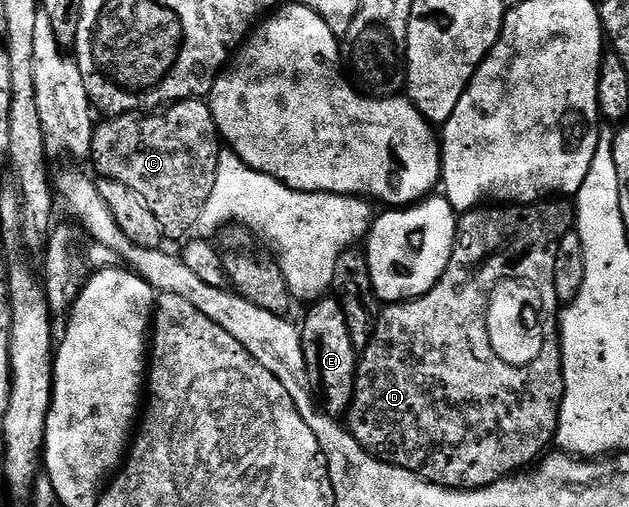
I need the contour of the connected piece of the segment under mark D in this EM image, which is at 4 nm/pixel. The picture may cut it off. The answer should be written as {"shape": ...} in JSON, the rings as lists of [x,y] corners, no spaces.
{"shape":[[[546,199],[531,205],[506,204],[504,207],[478,207],[470,209],[468,213],[460,214],[453,254],[441,280],[435,283],[435,287],[431,287],[431,291],[427,291],[421,297],[386,304],[377,314],[377,326],[367,347],[360,350],[357,381],[353,385],[353,402],[350,403],[347,410],[347,418],[349,417],[347,428],[353,438],[372,457],[378,457],[379,460],[386,461],[389,465],[397,465],[401,469],[411,471],[415,476],[422,477],[424,481],[442,485],[444,489],[482,489],[501,480],[502,477],[516,474],[518,471],[532,466],[554,444],[559,423],[559,411],[561,410],[563,388],[561,377],[541,375],[543,379],[539,383],[539,391],[535,391],[535,387],[529,385],[525,375],[521,381],[521,375],[515,373],[517,366],[513,366],[512,370],[501,367],[503,360],[499,359],[494,348],[491,347],[490,336],[485,329],[485,322],[481,319],[481,313],[485,313],[485,289],[489,289],[489,281],[493,281],[493,277],[497,277],[497,273],[513,273],[513,277],[541,277],[541,281],[549,281],[549,269],[555,269],[555,254],[557,246],[561,244],[561,236],[570,232],[574,225],[574,206],[561,199]]]}

